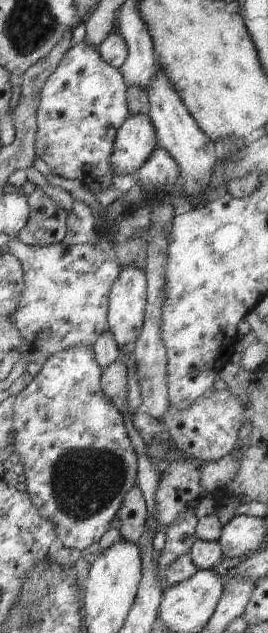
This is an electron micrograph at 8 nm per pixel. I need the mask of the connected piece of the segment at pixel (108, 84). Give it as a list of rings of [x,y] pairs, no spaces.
[[[82,41],[67,51],[56,70],[43,84],[36,115],[36,156],[48,163],[51,174],[61,175],[67,179],[79,179],[87,186],[98,177],[113,177],[114,171],[110,164],[113,144],[122,118],[129,115],[128,85],[121,72],[105,63],[97,48],[89,47]]]

